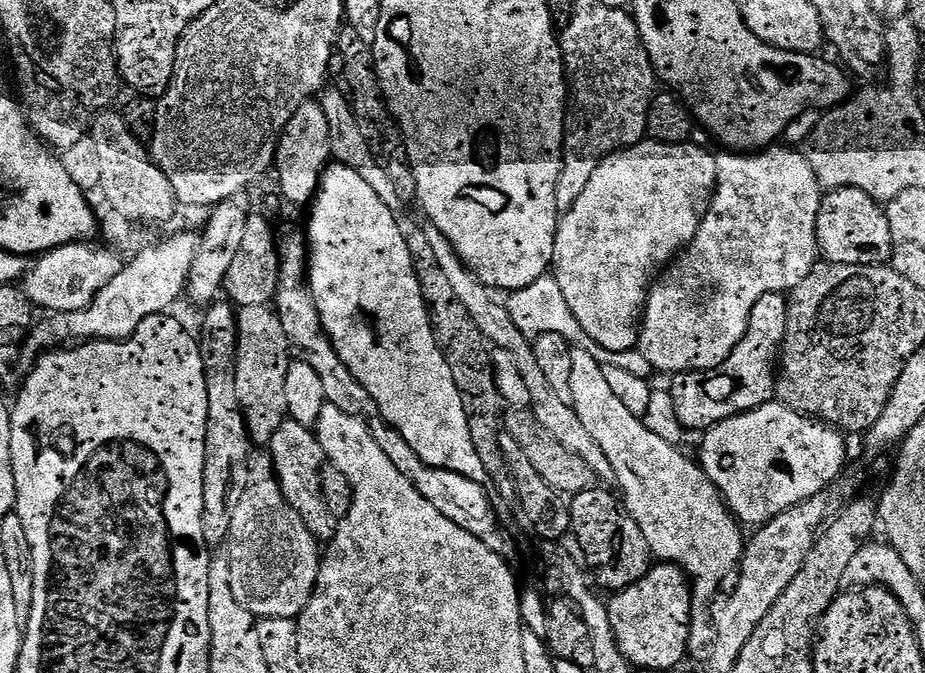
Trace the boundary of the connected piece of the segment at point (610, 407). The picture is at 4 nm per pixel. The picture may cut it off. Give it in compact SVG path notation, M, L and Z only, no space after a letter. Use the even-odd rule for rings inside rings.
M586 351L582 356L574 356L576 376L568 376L572 388L567 392L576 392L576 401L570 404L571 408L581 420L582 426L593 436L594 442L601 447L601 453L609 459L616 475L615 483L620 484L620 492L624 495L623 511L637 524L651 555L683 570L692 589L693 613L698 614L702 609L705 611L712 597L721 589L720 582L727 574L728 566L735 567L743 556L746 536L740 533L741 525L729 512L719 490L708 481L699 463L695 459L687 460L677 445L663 441L658 434L647 428L641 417L632 416L630 410L609 390L604 381L604 368L590 356L584 360L587 354Z

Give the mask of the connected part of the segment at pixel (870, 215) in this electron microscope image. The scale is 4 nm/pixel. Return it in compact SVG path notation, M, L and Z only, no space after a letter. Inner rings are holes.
M841 186L837 192L832 192L820 201L820 211L814 217L814 244L821 253L830 250L832 256L829 264L854 264L854 250L862 244L868 248L882 246L887 249L890 244L888 239L888 220L880 213L881 205L868 196L867 193L857 191L852 186ZM858 236L870 236L860 240ZM846 240L854 246L846 250Z

